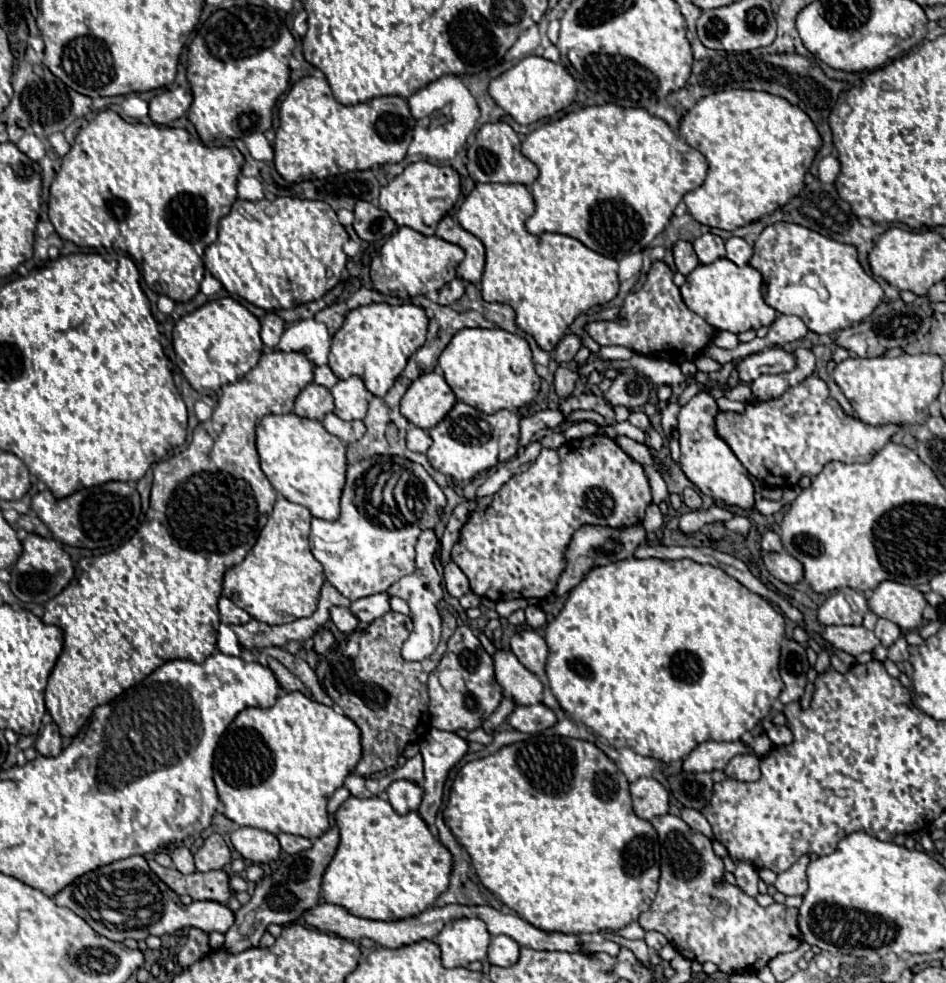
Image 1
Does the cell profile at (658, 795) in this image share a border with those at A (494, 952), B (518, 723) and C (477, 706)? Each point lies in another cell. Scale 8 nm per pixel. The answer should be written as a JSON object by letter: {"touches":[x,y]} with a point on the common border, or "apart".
{"A":"apart","B":"apart","C":"apart"}

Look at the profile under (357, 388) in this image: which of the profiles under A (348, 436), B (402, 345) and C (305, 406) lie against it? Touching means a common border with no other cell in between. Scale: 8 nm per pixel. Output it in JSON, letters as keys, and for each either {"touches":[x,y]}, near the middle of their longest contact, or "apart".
{"A":{"touches":[345,420]},"B":{"touches":[359,378]},"C":{"touches":[333,400]}}

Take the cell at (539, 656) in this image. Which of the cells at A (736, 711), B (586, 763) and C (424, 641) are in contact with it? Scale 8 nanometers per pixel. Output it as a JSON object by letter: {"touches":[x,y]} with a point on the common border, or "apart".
{"A":{"touches":[548,652]},"B":"apart","C":"apart"}

